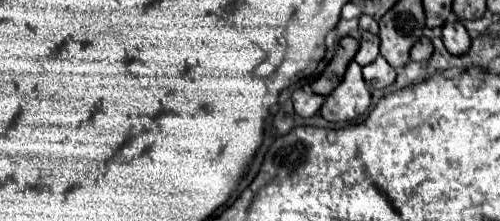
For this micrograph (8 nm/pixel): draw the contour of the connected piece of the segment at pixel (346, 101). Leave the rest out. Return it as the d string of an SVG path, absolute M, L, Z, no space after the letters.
M351 61L341 83L325 97L321 117L327 121L351 121L367 111L371 95L361 77L361 67Z

